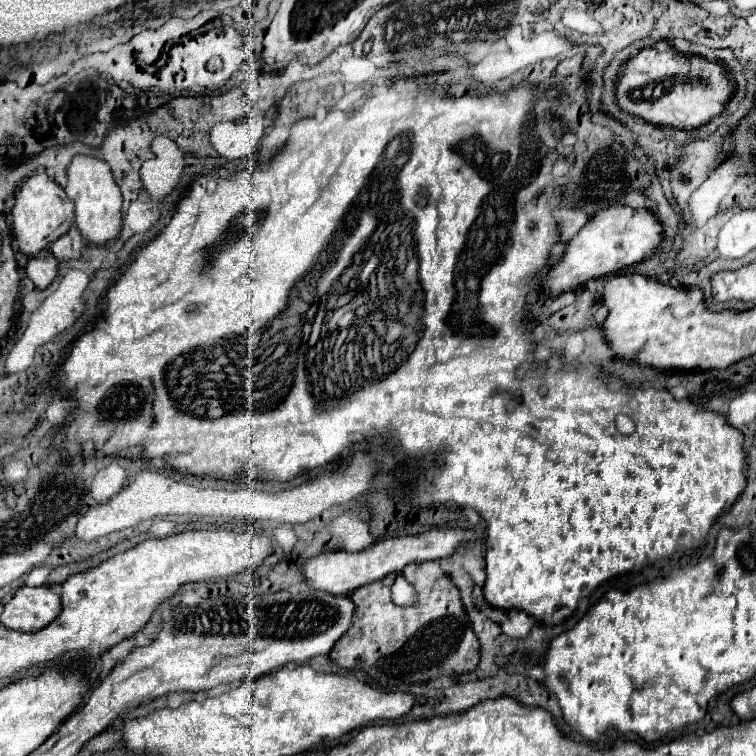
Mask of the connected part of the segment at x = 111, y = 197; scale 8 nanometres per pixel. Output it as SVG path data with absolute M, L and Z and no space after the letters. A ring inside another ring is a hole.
M75 156L73 162L69 164L67 176L69 176L69 182L65 186L65 194L75 204L75 224L79 232L83 232L83 238L93 246L101 246L109 240L117 240L123 228L123 218L121 218L123 196L119 186L113 180L111 168L97 158Z

